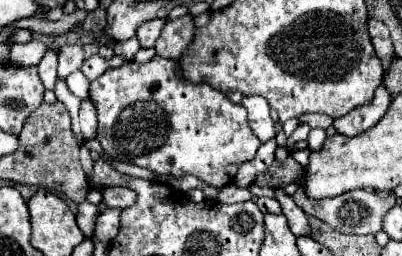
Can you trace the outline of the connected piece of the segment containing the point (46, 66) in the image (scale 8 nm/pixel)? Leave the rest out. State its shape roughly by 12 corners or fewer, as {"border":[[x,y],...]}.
{"border":[[48,50],[38,64],[44,88],[54,90],[56,52]]}

